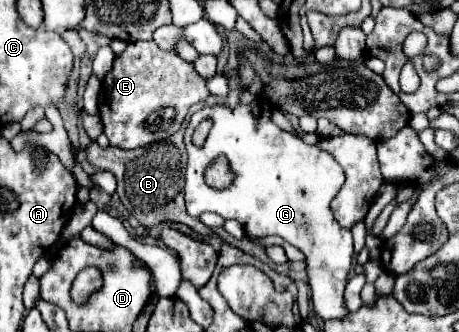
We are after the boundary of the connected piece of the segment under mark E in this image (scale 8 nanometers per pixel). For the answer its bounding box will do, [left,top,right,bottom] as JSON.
[98,42,208,150]

